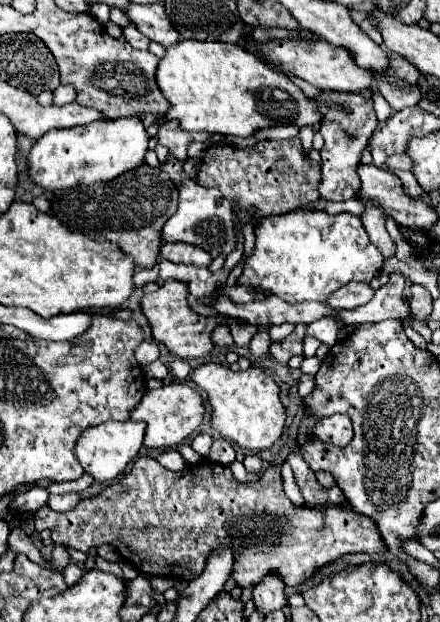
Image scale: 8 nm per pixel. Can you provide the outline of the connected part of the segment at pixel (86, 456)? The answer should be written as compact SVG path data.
M102 422L94 428L88 428L82 432L78 444L76 444L76 456L82 464L82 468L94 476L96 482L110 482L114 480L136 456L144 442L144 422Z

